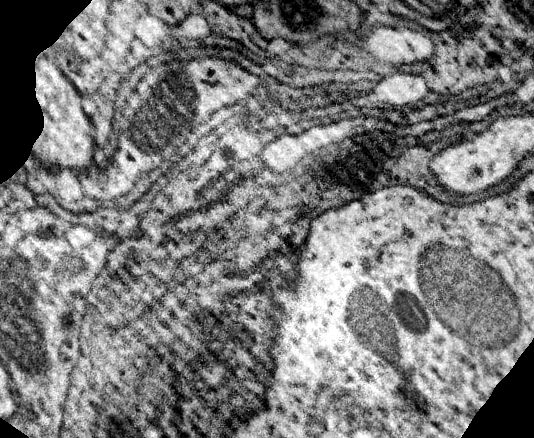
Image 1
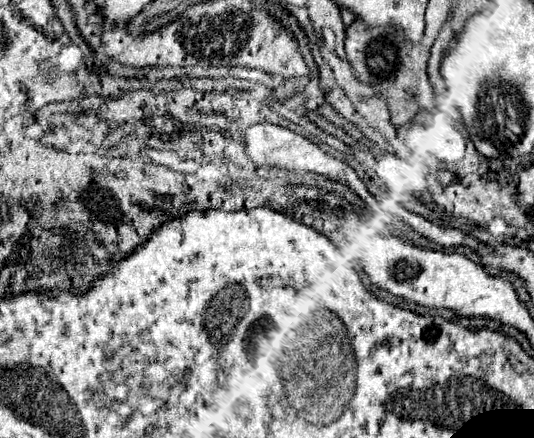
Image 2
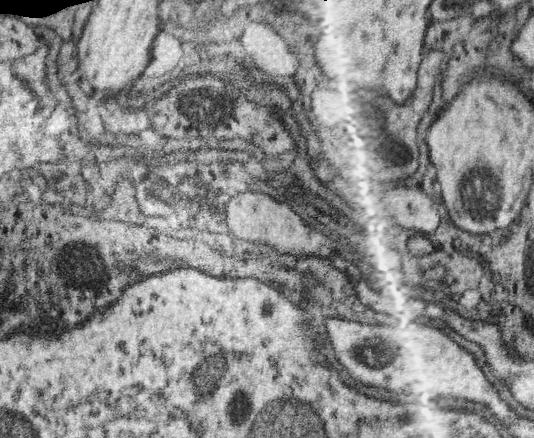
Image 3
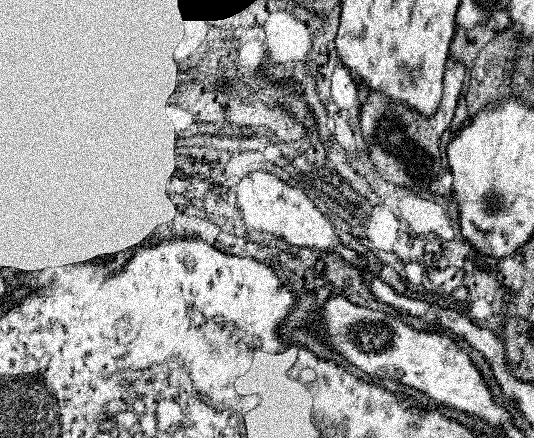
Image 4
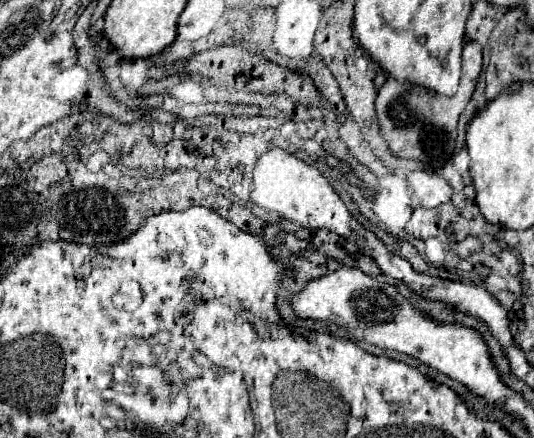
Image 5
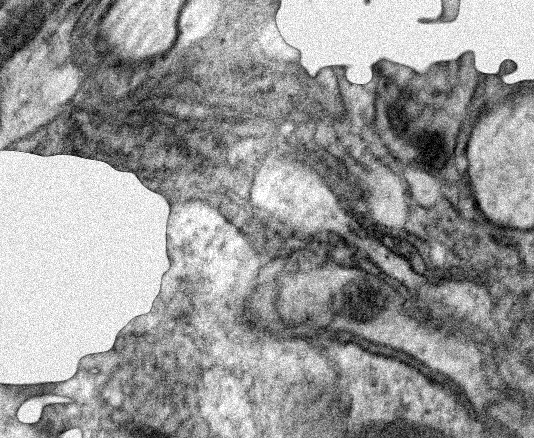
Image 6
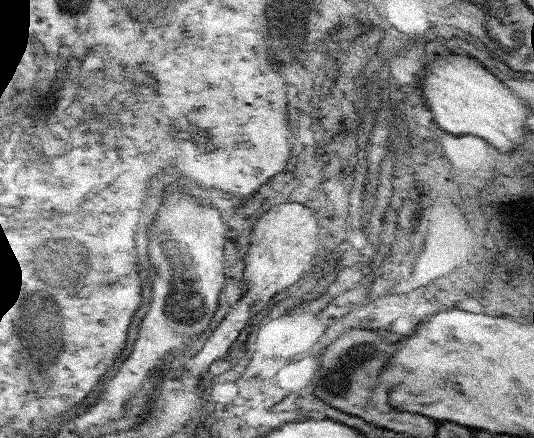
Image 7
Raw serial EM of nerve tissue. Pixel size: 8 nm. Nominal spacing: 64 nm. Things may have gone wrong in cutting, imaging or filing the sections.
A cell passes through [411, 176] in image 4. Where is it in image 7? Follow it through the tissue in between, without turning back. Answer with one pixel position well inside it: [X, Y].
[348, 368]

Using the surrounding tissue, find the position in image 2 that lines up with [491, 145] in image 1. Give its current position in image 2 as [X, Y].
[438, 270]

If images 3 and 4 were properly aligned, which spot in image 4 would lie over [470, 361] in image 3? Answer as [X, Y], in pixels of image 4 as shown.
[479, 372]

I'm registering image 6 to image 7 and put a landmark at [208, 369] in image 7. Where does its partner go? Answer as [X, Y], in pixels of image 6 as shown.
[419, 274]

